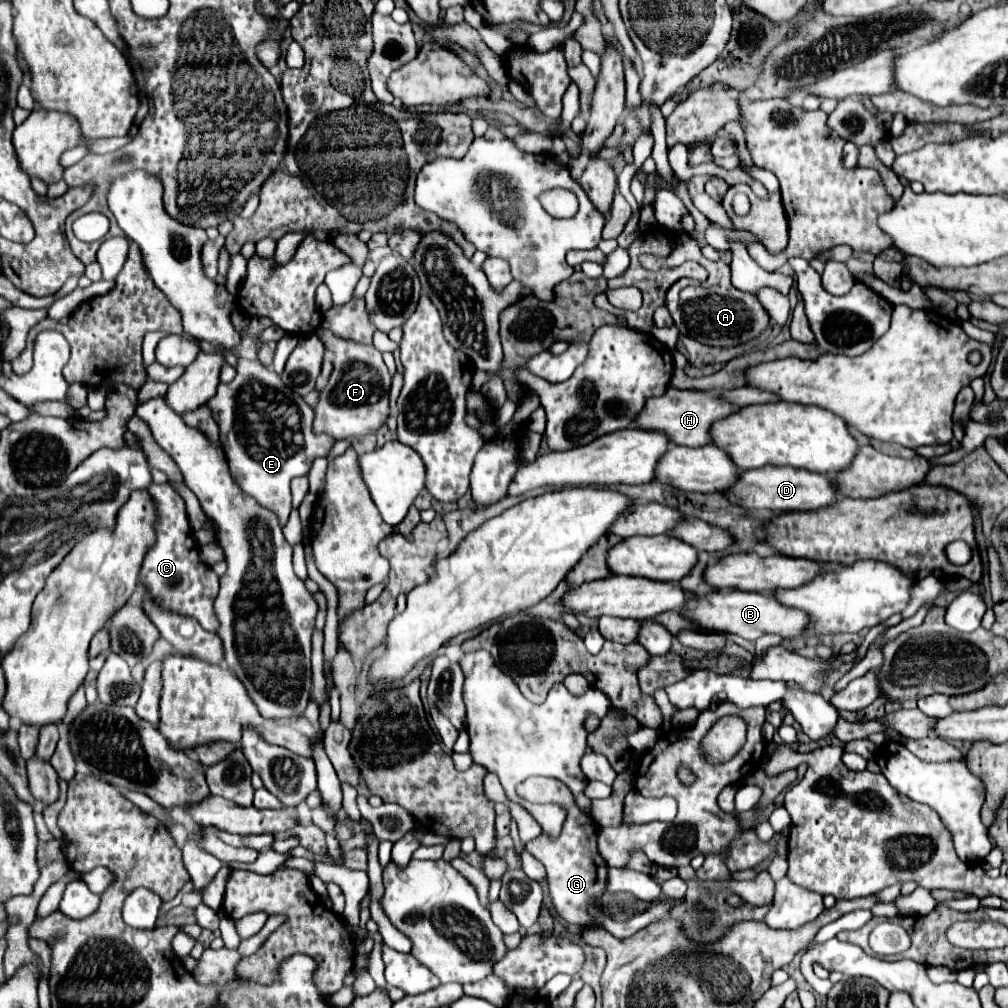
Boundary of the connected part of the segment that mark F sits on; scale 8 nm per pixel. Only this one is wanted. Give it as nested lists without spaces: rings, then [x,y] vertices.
[[[319,327],[317,335],[323,341],[325,349],[333,353],[333,373],[319,393],[313,433],[325,433],[333,439],[353,439],[369,431],[377,431],[389,417],[387,395],[391,387],[391,377],[381,359],[381,353],[373,345],[361,345],[335,337],[335,333],[325,327]]]

